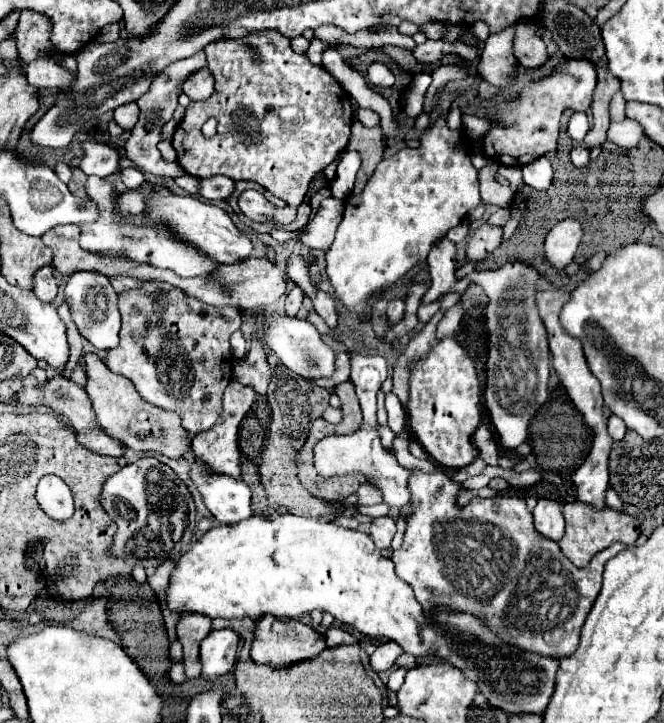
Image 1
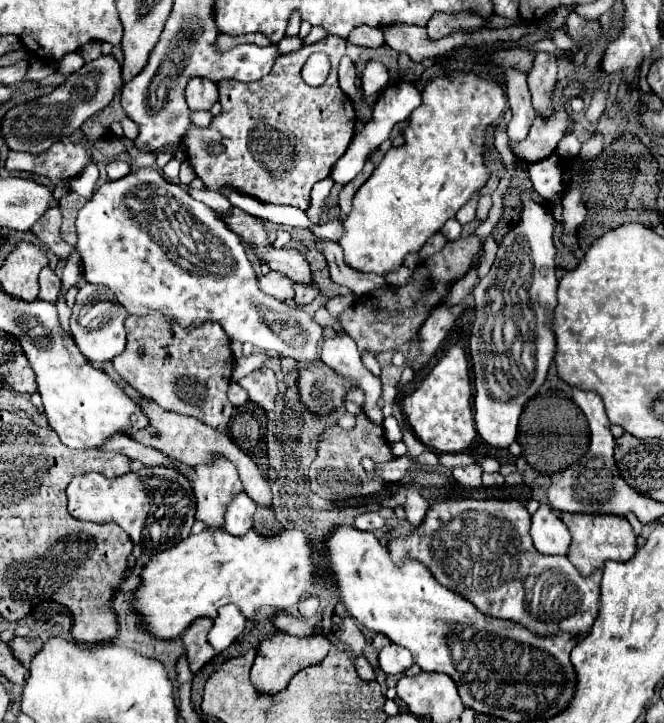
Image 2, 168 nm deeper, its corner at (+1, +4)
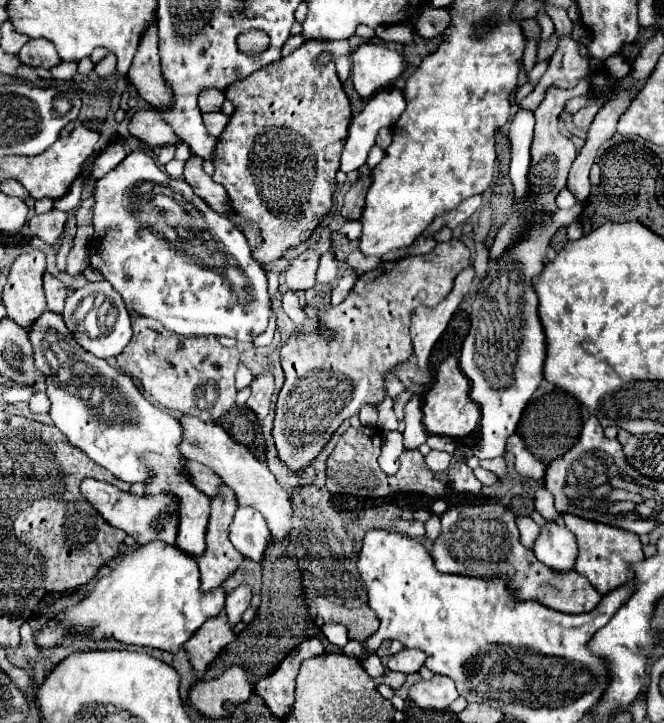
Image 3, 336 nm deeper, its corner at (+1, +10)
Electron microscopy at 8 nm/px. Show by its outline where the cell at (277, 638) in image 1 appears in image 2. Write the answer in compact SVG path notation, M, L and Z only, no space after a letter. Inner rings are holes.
M276 630L272 634L272 638L264 640L260 646L258 646L258 654L254 658L254 664L252 664L252 684L256 686L256 690L264 692L264 694L272 694L272 692L280 692L286 682L302 668L310 666L310 664L318 664L326 658L330 650L330 642L326 636L322 634L314 634L314 636L306 636L306 638L298 638L298 636L292 636L288 632L282 632L282 630Z

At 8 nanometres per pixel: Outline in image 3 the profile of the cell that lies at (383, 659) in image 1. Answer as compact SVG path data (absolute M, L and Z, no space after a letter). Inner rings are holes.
M408 648L396 656L392 656L386 664L388 670L394 670L394 672L404 672L404 674L414 674L418 672L422 666L424 666L424 660L426 660L426 654L422 650L416 650L416 648Z

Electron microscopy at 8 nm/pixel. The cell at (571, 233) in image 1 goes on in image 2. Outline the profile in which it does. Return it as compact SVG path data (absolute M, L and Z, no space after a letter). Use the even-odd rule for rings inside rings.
M580 188L568 192L562 200L564 212L562 212L562 232L564 234L574 234L578 230L578 226L584 222L586 216L586 208L580 200Z

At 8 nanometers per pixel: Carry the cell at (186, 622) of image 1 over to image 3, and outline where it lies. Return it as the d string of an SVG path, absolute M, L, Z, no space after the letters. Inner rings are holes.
M226 612L224 616L214 616L212 620L206 620L206 624L188 640L186 652L190 656L190 664L194 670L206 672L212 660L234 640L234 630L228 624Z

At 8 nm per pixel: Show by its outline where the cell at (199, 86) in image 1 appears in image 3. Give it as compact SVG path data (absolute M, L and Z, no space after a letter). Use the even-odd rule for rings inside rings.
M210 88L210 90L204 90L204 92L198 96L198 106L200 106L200 110L202 110L204 114L206 114L206 112L218 112L218 110L222 108L224 100L226 100L226 96L224 96L220 90Z

